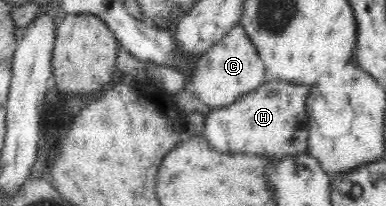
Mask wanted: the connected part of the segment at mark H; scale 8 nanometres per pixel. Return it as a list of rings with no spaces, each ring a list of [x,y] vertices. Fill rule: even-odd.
[[[273,81],[243,95],[225,107],[212,109],[204,120],[201,137],[218,152],[255,154],[269,158],[296,156],[307,150],[308,117],[306,102],[312,82],[302,85]]]

